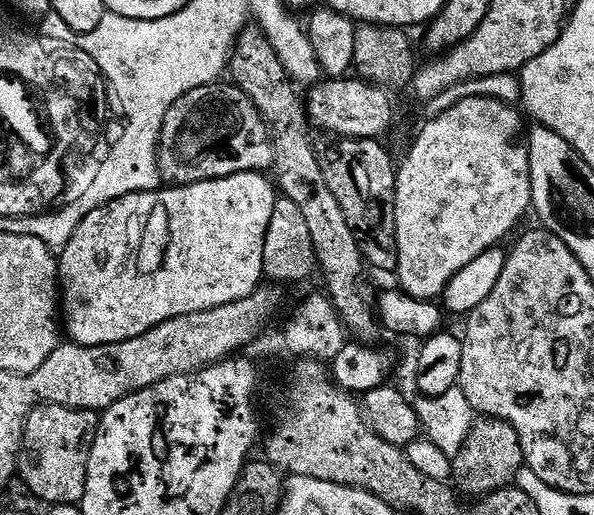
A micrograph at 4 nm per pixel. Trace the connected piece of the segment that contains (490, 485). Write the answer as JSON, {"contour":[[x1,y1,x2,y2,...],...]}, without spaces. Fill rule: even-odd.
{"contour":[[481,415,474,420,467,435,467,443,463,443,459,455,452,458,451,481,458,494,466,498,473,497,469,499,480,499,486,497,488,493,510,488,516,482,517,473,524,465,523,447,519,443,515,427,511,427,511,423,498,417]]}

